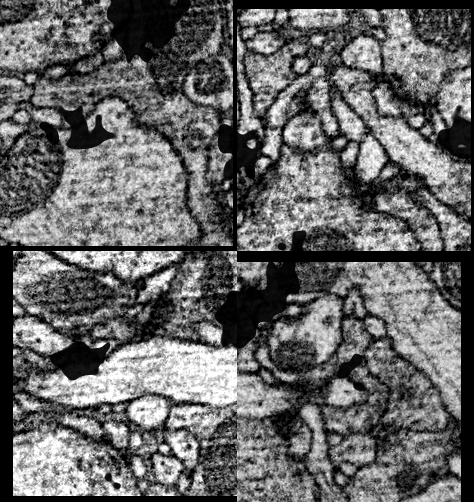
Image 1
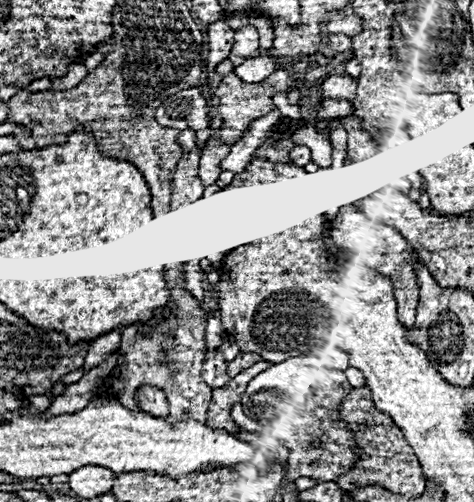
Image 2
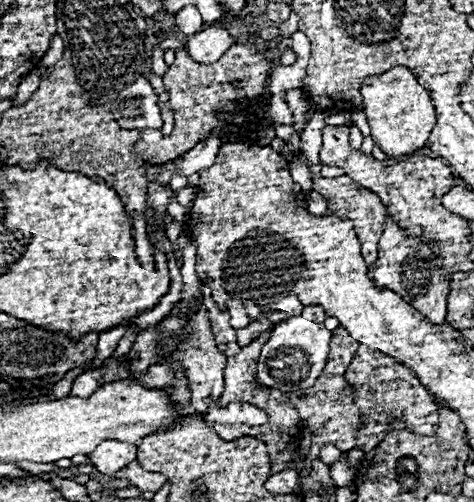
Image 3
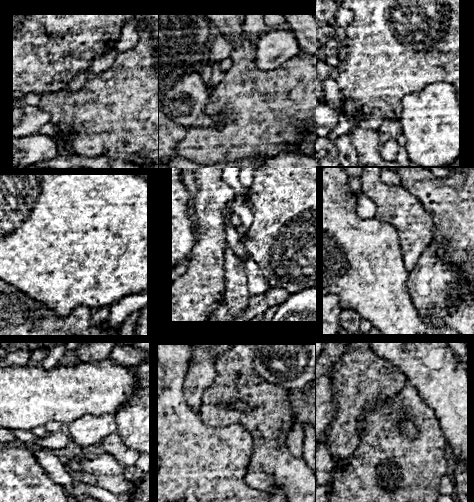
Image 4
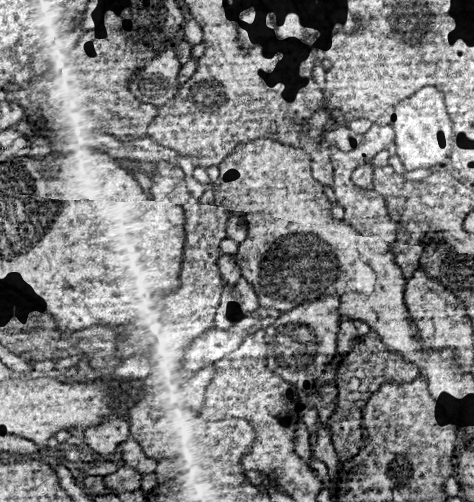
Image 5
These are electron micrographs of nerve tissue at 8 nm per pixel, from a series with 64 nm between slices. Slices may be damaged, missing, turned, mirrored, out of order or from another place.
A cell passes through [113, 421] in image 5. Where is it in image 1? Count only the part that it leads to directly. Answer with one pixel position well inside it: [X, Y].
[148, 411]

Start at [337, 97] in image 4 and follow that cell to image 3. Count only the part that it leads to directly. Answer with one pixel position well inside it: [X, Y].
[295, 95]

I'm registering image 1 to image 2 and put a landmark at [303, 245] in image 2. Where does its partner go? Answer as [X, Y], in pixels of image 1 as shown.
[327, 179]

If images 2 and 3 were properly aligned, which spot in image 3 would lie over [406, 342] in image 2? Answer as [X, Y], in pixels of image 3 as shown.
[376, 281]

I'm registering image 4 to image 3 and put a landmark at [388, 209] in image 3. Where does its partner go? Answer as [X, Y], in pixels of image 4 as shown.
[435, 220]

